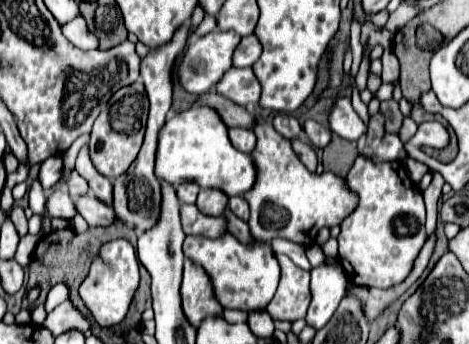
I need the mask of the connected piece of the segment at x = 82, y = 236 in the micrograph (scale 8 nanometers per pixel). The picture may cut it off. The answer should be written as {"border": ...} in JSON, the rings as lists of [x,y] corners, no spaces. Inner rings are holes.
{"border":[[[116,219],[112,225],[108,227],[88,227],[86,233],[76,233],[72,229],[58,229],[58,231],[50,231],[48,235],[44,235],[34,251],[34,257],[28,265],[28,289],[26,293],[38,285],[40,287],[40,297],[46,297],[46,293],[50,291],[50,287],[54,283],[64,283],[70,289],[70,301],[76,305],[78,301],[78,287],[82,283],[82,269],[84,269],[84,261],[92,261],[92,255],[96,255],[98,247],[104,245],[106,241],[110,241],[110,233],[116,233],[114,237],[122,237],[128,239],[130,243],[136,243],[136,231],[122,223],[120,219]]]}

